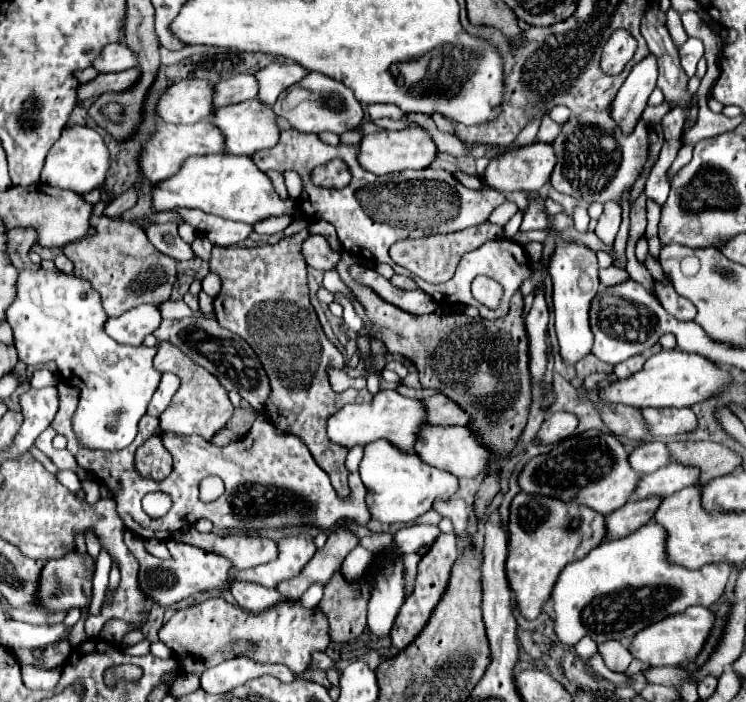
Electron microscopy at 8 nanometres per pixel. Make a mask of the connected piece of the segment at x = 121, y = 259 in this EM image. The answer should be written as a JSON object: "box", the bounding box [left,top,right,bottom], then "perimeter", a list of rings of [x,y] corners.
{"box":[64,215,178,317],"perimeter":[[[104,215],[91,216],[89,223],[94,231],[68,243],[64,247],[64,255],[74,263],[74,275],[90,281],[92,289],[100,293],[102,307],[108,317],[122,315],[124,311],[144,303],[144,299],[154,299],[154,295],[160,295],[160,283],[176,281],[178,261],[152,247],[140,227],[120,217],[108,219]]]}

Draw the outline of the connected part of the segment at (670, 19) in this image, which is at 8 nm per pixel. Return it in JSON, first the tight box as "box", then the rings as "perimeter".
{"box":[666,7,688,49],"perimeter":[[[670,7],[666,15],[667,29],[670,33],[670,36],[672,37],[672,40],[674,41],[674,44],[678,49],[680,49],[681,45],[683,45],[688,38],[682,26],[680,14],[676,12],[673,7]]]}

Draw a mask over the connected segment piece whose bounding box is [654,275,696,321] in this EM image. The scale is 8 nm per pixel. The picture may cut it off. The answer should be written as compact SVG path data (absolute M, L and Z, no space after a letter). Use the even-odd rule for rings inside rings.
M664 275L664 281L654 281L654 293L660 305L674 317L682 321L690 321L696 317L696 307L682 295L678 295L672 287L670 275Z

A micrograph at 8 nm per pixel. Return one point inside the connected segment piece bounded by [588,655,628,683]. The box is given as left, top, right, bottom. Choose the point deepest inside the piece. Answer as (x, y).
(596, 663)

